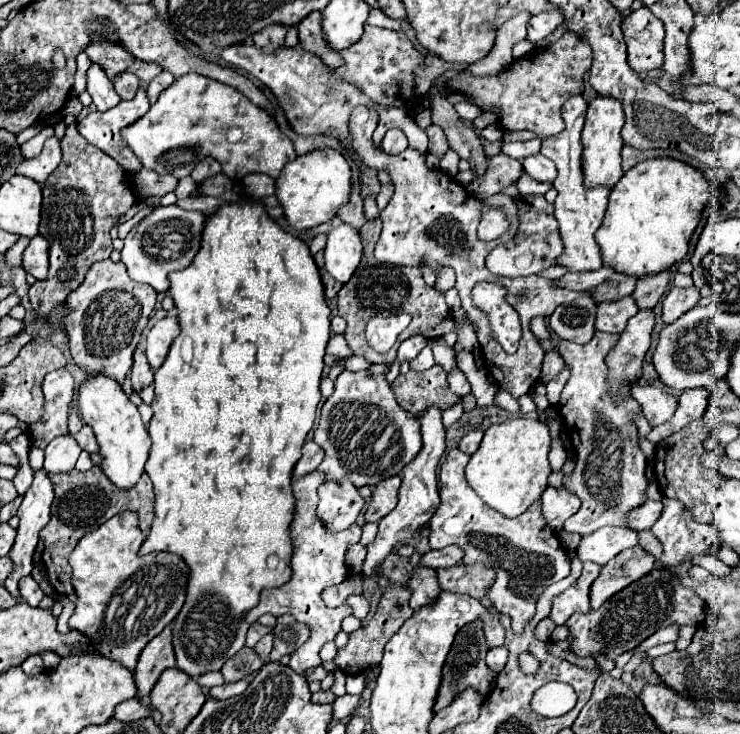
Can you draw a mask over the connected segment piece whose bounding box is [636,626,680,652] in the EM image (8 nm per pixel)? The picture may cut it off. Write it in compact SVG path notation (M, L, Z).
M666 626L666 628L656 630L650 638L646 638L636 648L636 652L646 652L650 646L656 646L656 644L662 644L662 642L668 642L668 640L678 640L678 630L680 630L680 626Z

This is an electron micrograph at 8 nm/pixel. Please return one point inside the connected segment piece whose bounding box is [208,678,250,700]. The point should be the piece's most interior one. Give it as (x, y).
(225, 691)

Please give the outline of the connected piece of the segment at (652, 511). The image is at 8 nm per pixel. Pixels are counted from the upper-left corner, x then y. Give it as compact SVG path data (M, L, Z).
M648 500L646 504L642 504L638 510L632 510L628 514L628 526L632 530L650 530L654 526L654 522L660 518L662 514L662 502L654 502Z

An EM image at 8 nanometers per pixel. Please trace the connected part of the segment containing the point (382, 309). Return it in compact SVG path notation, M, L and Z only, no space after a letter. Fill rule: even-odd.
M372 220L366 222L360 228L360 236L362 236L362 246L364 246L364 254L362 254L362 262L358 266L358 270L352 274L350 282L346 282L342 286L342 290L338 292L338 314L348 322L346 328L346 342L348 346L354 350L354 354L364 356L368 362L394 362L396 358L396 350L398 346L394 346L388 354L378 354L374 352L370 346L366 346L366 336L364 336L364 328L370 316L374 314L396 314L396 312L406 312L412 316L412 336L420 334L424 338L442 338L448 332L456 332L456 322L450 318L450 310L446 306L444 300L444 292L438 292L434 286L426 286L426 282L422 280L422 272L418 268L412 266L404 266L404 268L396 268L396 266L382 266L376 258L374 258L374 246L380 238L380 220Z

